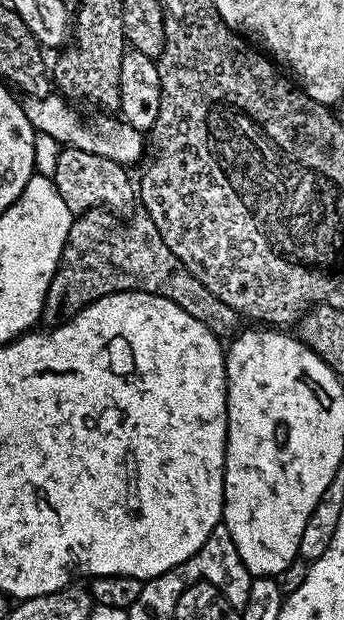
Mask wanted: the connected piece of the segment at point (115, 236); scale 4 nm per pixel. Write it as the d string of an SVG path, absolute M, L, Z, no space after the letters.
M105 209L82 211L79 217L74 218L57 272L55 277L51 277L51 285L47 289L45 308L41 310L44 322L49 322L49 325L66 323L87 305L99 301L99 297L114 295L116 291L151 291L180 303L191 317L203 321L203 325L210 327L218 337L232 336L238 330L237 311L219 301L167 249L155 222L147 214L133 215L126 223L116 223L112 218L116 219Z

